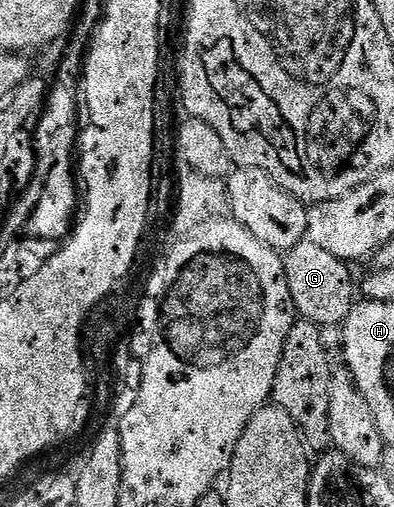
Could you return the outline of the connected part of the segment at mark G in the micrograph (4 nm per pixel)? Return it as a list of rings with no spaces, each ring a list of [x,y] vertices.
[[[307,237],[301,240],[299,245],[292,247],[284,256],[287,273],[287,281],[291,289],[291,297],[294,298],[296,314],[304,322],[316,323],[322,329],[336,328],[344,324],[349,310],[354,305],[355,279],[349,272],[350,264],[346,260],[327,253],[327,249],[319,249]]]

